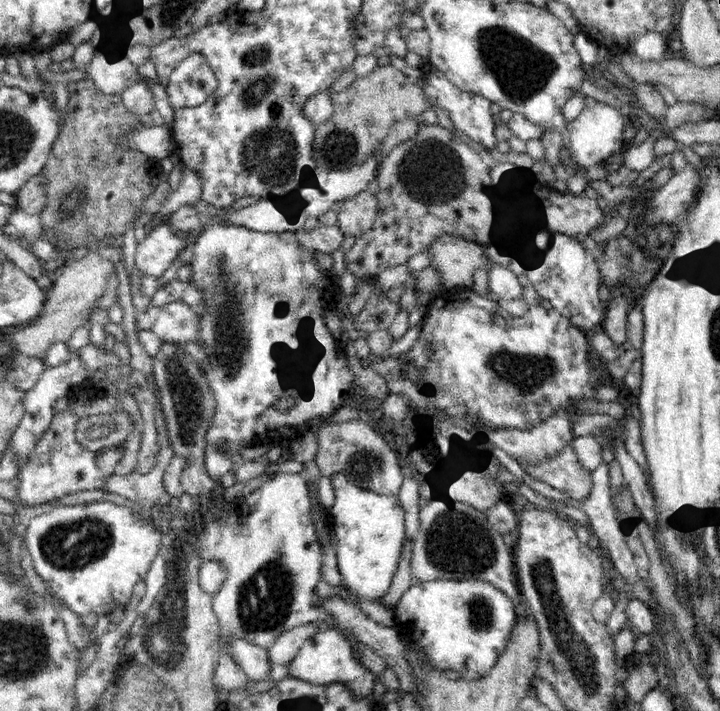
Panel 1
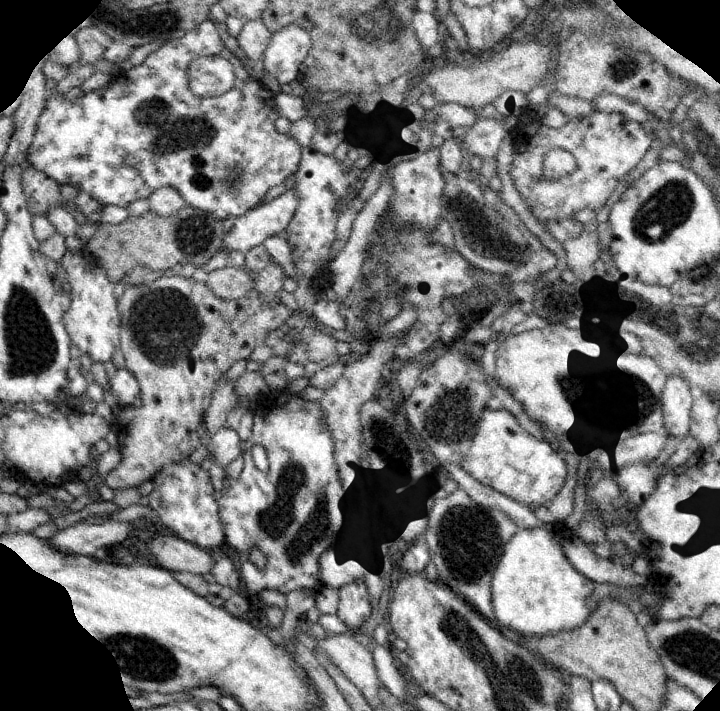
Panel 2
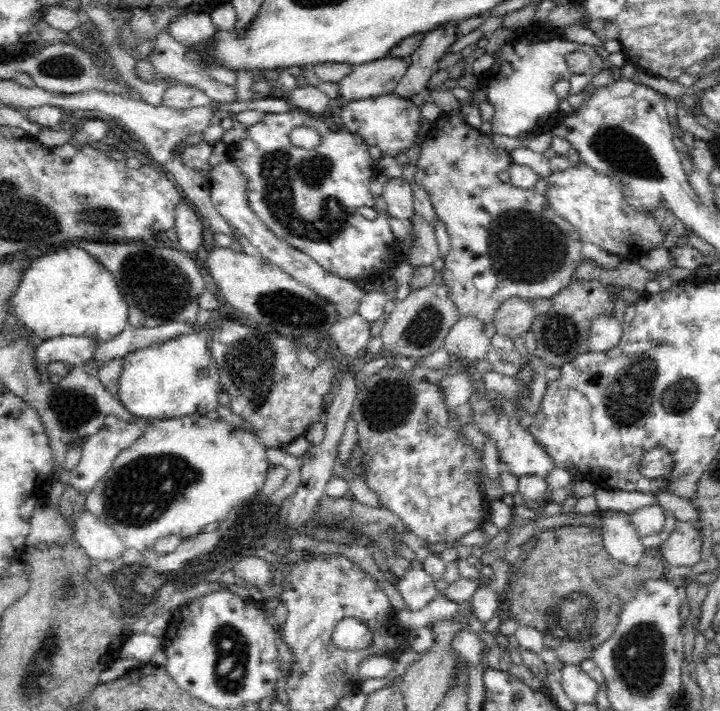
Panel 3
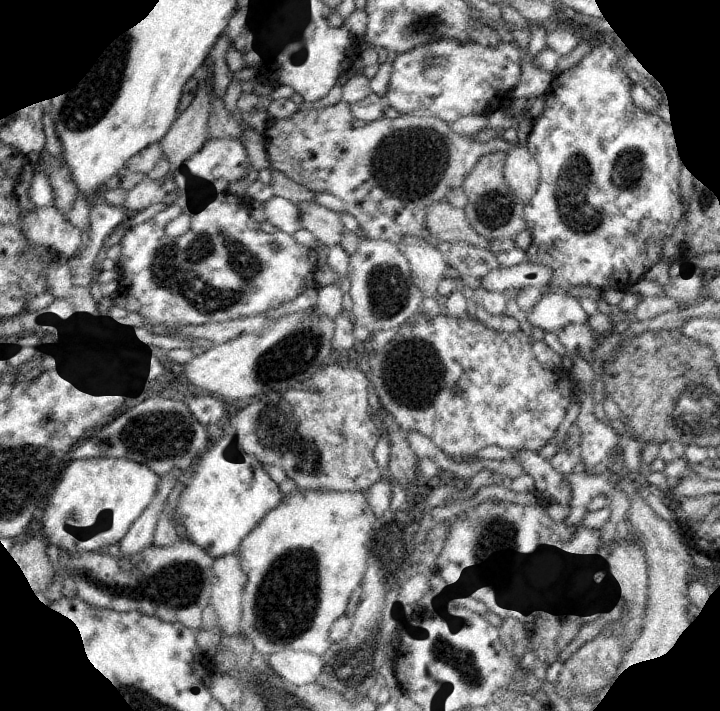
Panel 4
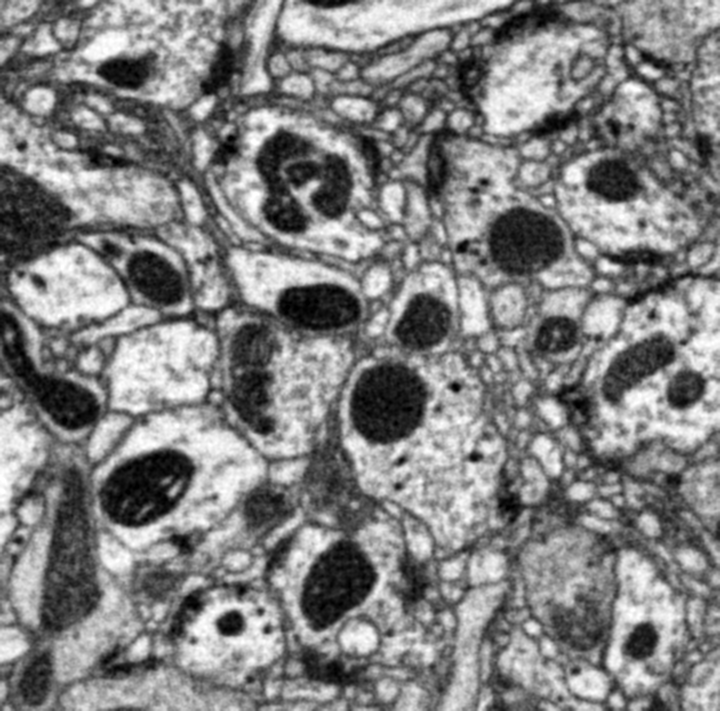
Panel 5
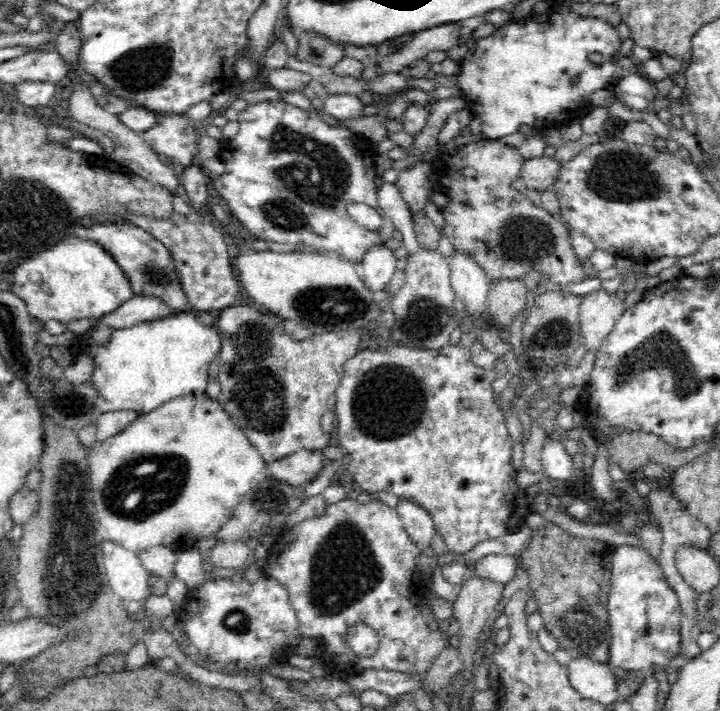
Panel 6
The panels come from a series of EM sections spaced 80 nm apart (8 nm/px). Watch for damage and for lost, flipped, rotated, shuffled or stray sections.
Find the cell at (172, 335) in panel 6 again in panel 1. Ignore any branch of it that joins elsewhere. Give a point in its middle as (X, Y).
(369, 528)

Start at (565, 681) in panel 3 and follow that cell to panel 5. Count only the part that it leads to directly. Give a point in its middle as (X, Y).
(591, 683)

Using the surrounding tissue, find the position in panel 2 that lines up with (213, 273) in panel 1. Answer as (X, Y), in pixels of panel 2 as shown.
(364, 188)

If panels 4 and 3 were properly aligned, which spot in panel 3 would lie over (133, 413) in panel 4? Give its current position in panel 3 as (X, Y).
(152, 248)

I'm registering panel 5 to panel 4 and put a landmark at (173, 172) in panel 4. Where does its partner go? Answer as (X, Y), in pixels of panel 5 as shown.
(342, 94)

